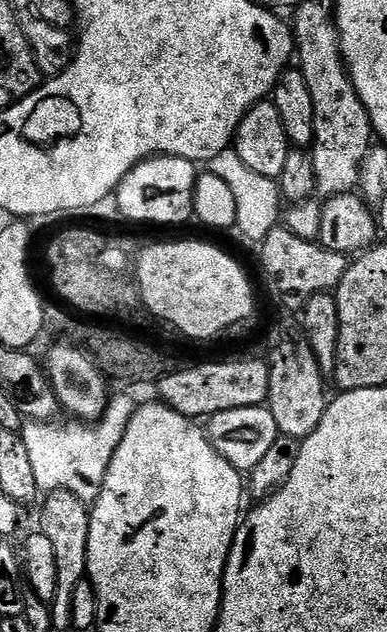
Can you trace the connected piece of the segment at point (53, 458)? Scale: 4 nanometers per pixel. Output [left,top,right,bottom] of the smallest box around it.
[21,396,137,503]

